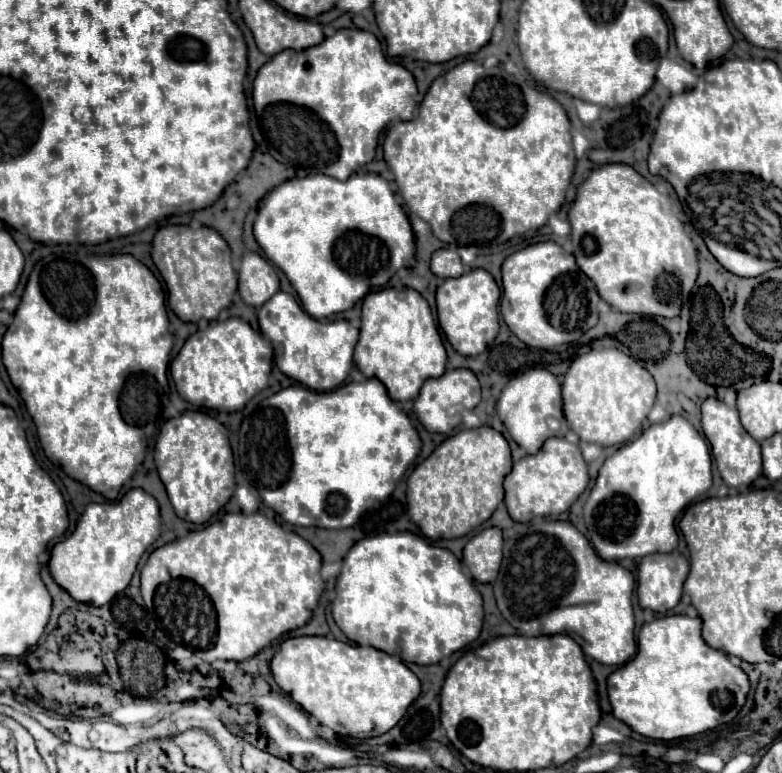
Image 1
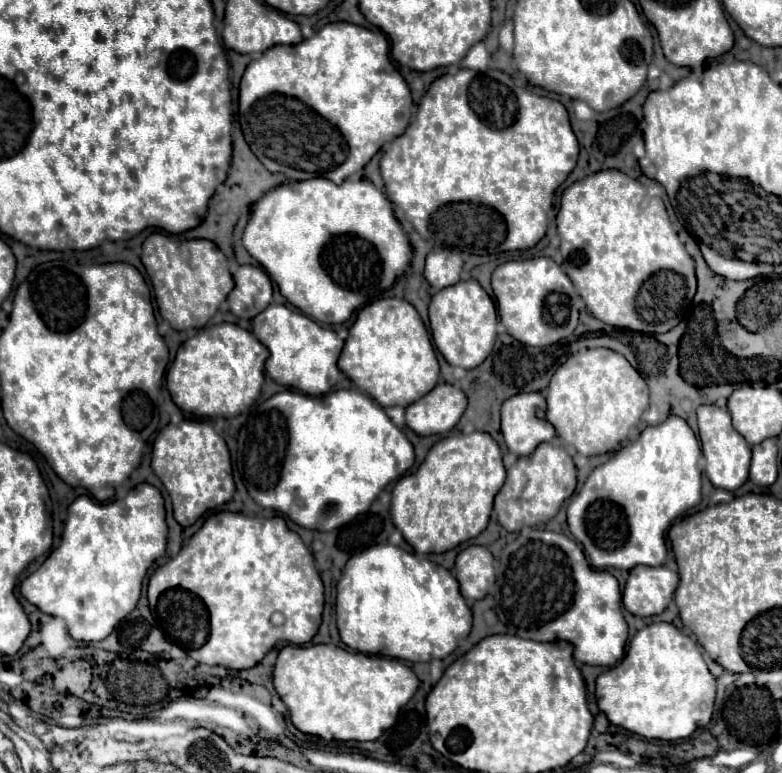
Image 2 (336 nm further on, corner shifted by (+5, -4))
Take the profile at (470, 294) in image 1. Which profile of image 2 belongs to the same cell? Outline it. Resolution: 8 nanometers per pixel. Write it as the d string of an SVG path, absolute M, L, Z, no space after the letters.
M477 280L457 282L449 288L439 290L429 304L429 326L437 350L445 356L451 366L465 370L477 368L493 350L497 338L497 310L489 294L479 286Z

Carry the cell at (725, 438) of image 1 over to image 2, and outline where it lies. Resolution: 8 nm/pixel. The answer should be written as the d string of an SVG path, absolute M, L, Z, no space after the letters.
M699 406L697 408L699 418L699 440L705 456L705 474L711 480L713 486L723 490L737 490L749 476L749 460L751 460L751 446L745 442L745 438L733 428L731 416L727 410L711 406Z

